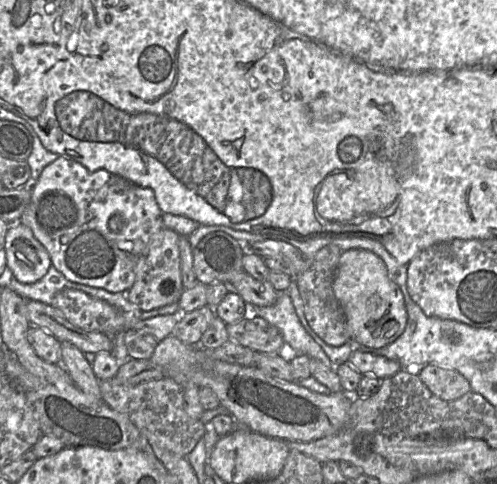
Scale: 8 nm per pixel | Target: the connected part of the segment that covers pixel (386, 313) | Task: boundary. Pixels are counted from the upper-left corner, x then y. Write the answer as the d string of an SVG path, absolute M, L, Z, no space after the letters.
M364 249L342 252L336 269L333 292L344 313L354 345L383 348L404 332L407 310L399 286L391 280L380 257Z

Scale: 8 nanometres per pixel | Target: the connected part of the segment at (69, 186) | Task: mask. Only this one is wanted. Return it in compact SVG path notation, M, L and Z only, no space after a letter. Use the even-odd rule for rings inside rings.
M60 156L41 172L19 223L32 230L49 253L52 266L66 279L111 293L121 293L134 284L135 268L148 254L150 238L164 228L162 214L152 189L138 186L104 169L89 171L79 162ZM115 214L123 218L120 232L113 232L108 226L109 219Z

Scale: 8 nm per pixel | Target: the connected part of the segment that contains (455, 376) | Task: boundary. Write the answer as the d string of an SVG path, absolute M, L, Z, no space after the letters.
M427 364L418 369L418 375L435 396L445 401L456 400L472 391L469 381L452 369Z

